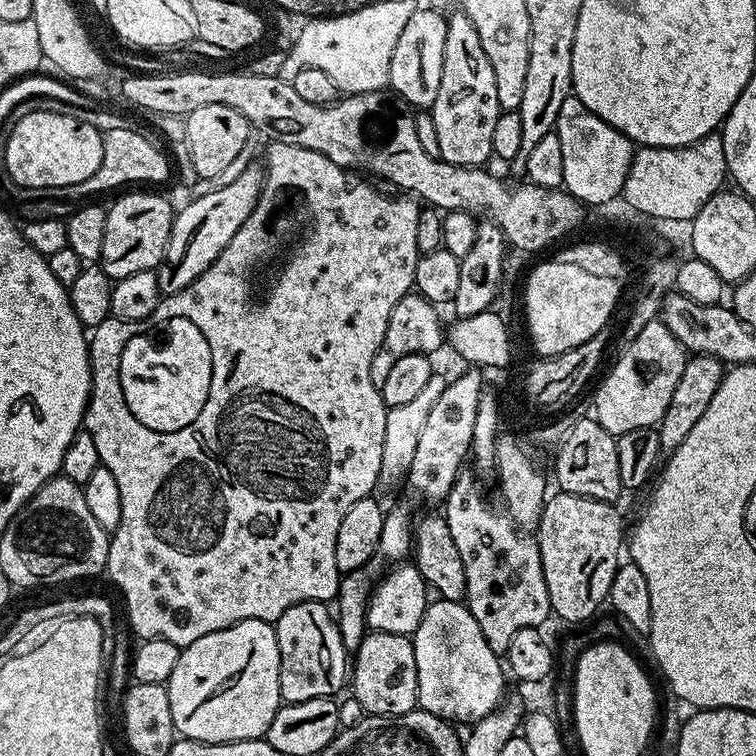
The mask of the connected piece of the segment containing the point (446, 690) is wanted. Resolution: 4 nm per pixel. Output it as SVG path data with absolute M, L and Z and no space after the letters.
M443 598L429 604L428 609L424 611L422 622L416 627L412 636L412 645L418 666L416 703L423 711L434 714L443 720L455 722L457 725L471 726L500 707L502 697L505 695L505 665L502 663L501 657L500 660L496 657L497 649L486 642L474 614L470 614L470 610L463 603Z

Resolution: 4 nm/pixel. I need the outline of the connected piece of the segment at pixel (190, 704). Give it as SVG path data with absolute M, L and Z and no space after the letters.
M243 620L229 628L218 630L214 634L206 634L206 638L198 638L189 648L183 649L178 658L178 666L174 666L174 674L170 674L166 685L170 698L170 714L174 718L177 733L185 740L201 740L207 744L229 744L235 740L259 740L267 733L274 714L282 706L280 698L280 655L276 641L276 629L266 620Z

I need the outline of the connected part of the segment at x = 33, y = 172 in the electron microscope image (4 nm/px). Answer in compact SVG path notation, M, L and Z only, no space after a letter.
M35 112L20 117L2 148L2 166L13 185L33 189L68 187L86 181L98 170L103 158L103 135L90 122L70 118L70 114Z

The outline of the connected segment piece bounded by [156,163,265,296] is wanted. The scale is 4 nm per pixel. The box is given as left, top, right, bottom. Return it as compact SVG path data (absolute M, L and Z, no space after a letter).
M259 163L244 168L229 184L204 192L197 200L192 200L184 209L175 213L168 245L164 251L165 260L161 262L156 277L164 296L173 296L178 290L190 286L226 250L230 238L238 234L242 222L250 218L254 206L264 189L265 169Z

